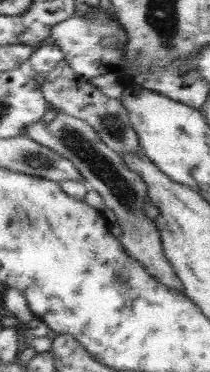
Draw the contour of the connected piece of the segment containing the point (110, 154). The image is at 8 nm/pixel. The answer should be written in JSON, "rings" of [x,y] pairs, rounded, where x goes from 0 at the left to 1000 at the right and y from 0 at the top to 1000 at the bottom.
{"rings":[[[271,296],[267,312],[233,331],[210,331],[200,323],[143,331],[100,360],[333,430],[381,457],[395,481],[433,492],[438,503],[486,527],[510,573],[548,575],[552,605],[581,616],[567,645],[610,685],[648,696],[686,718],[686,726],[752,753],[776,780],[881,785],[867,758],[781,683],[771,640],[762,640],[762,618],[743,608],[743,594],[705,583],[676,565],[705,546],[705,500],[690,497],[686,484],[648,462],[619,457],[590,427],[533,406],[476,374],[476,363],[400,325],[343,317],[338,309],[314,309],[281,296]]]}

